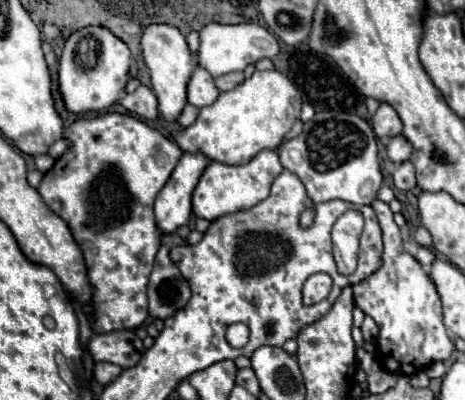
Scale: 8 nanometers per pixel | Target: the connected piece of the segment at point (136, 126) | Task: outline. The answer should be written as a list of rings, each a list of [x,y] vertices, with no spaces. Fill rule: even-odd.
[[[118,112],[100,114],[96,118],[78,118],[64,130],[64,138],[68,140],[68,150],[54,162],[52,170],[44,174],[38,194],[46,206],[68,224],[76,244],[82,250],[88,280],[94,288],[90,298],[94,334],[134,330],[148,318],[146,286],[160,246],[160,230],[152,214],[154,198],[168,182],[182,150],[146,122]]]

